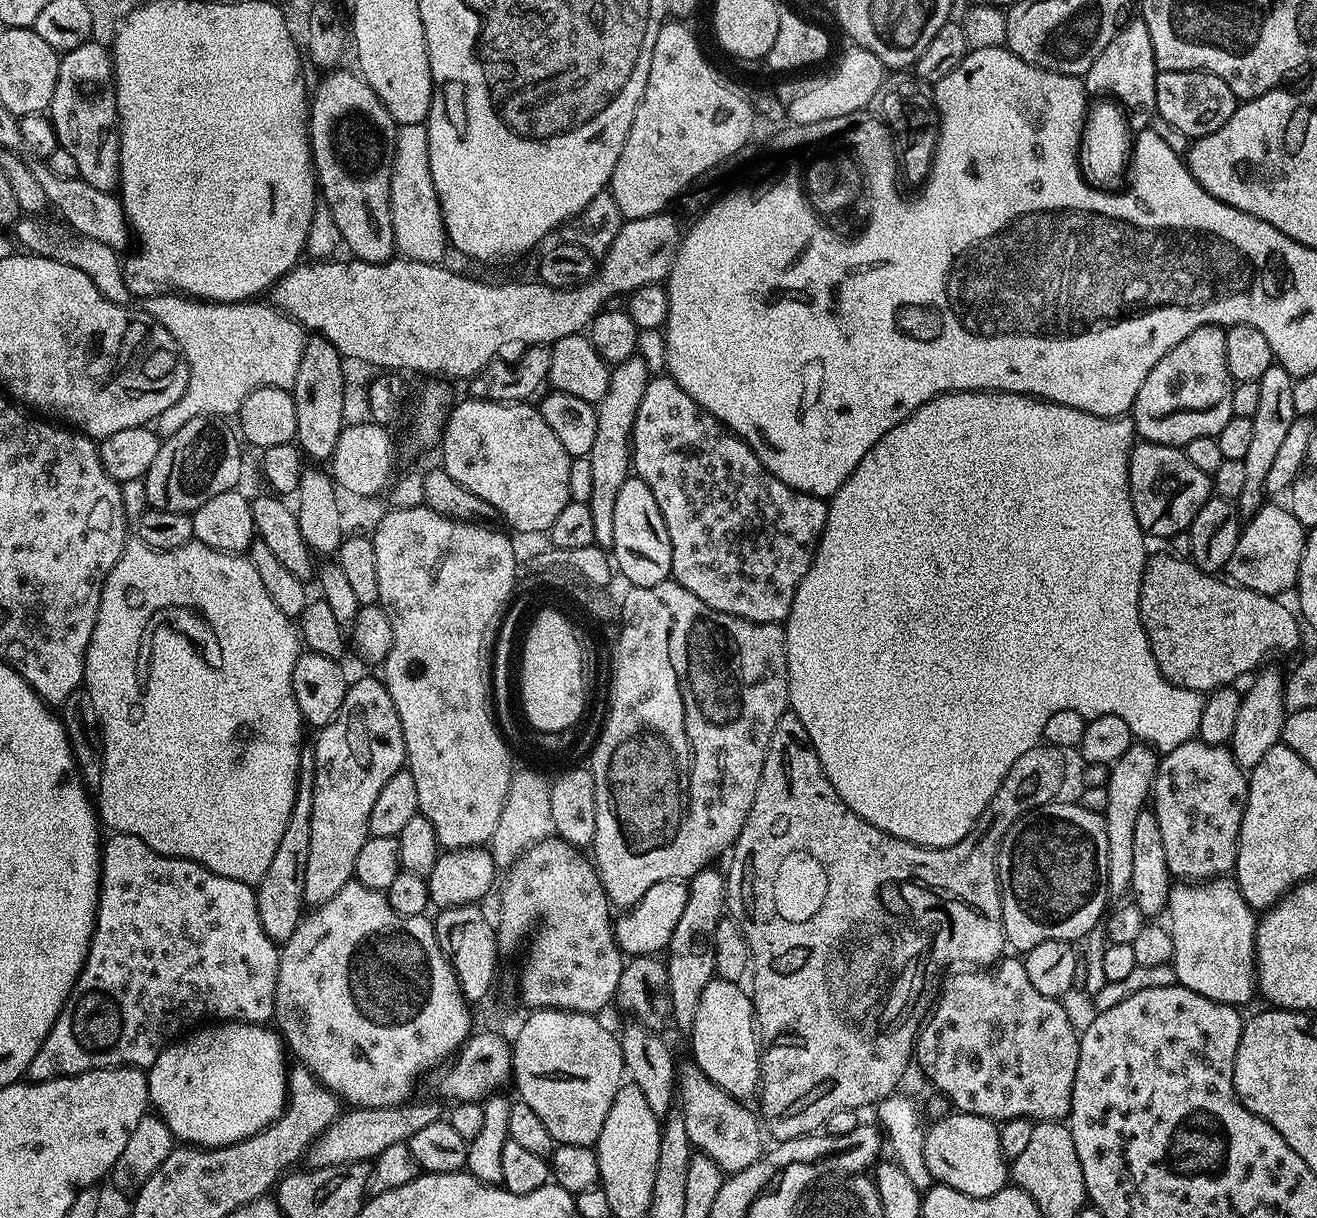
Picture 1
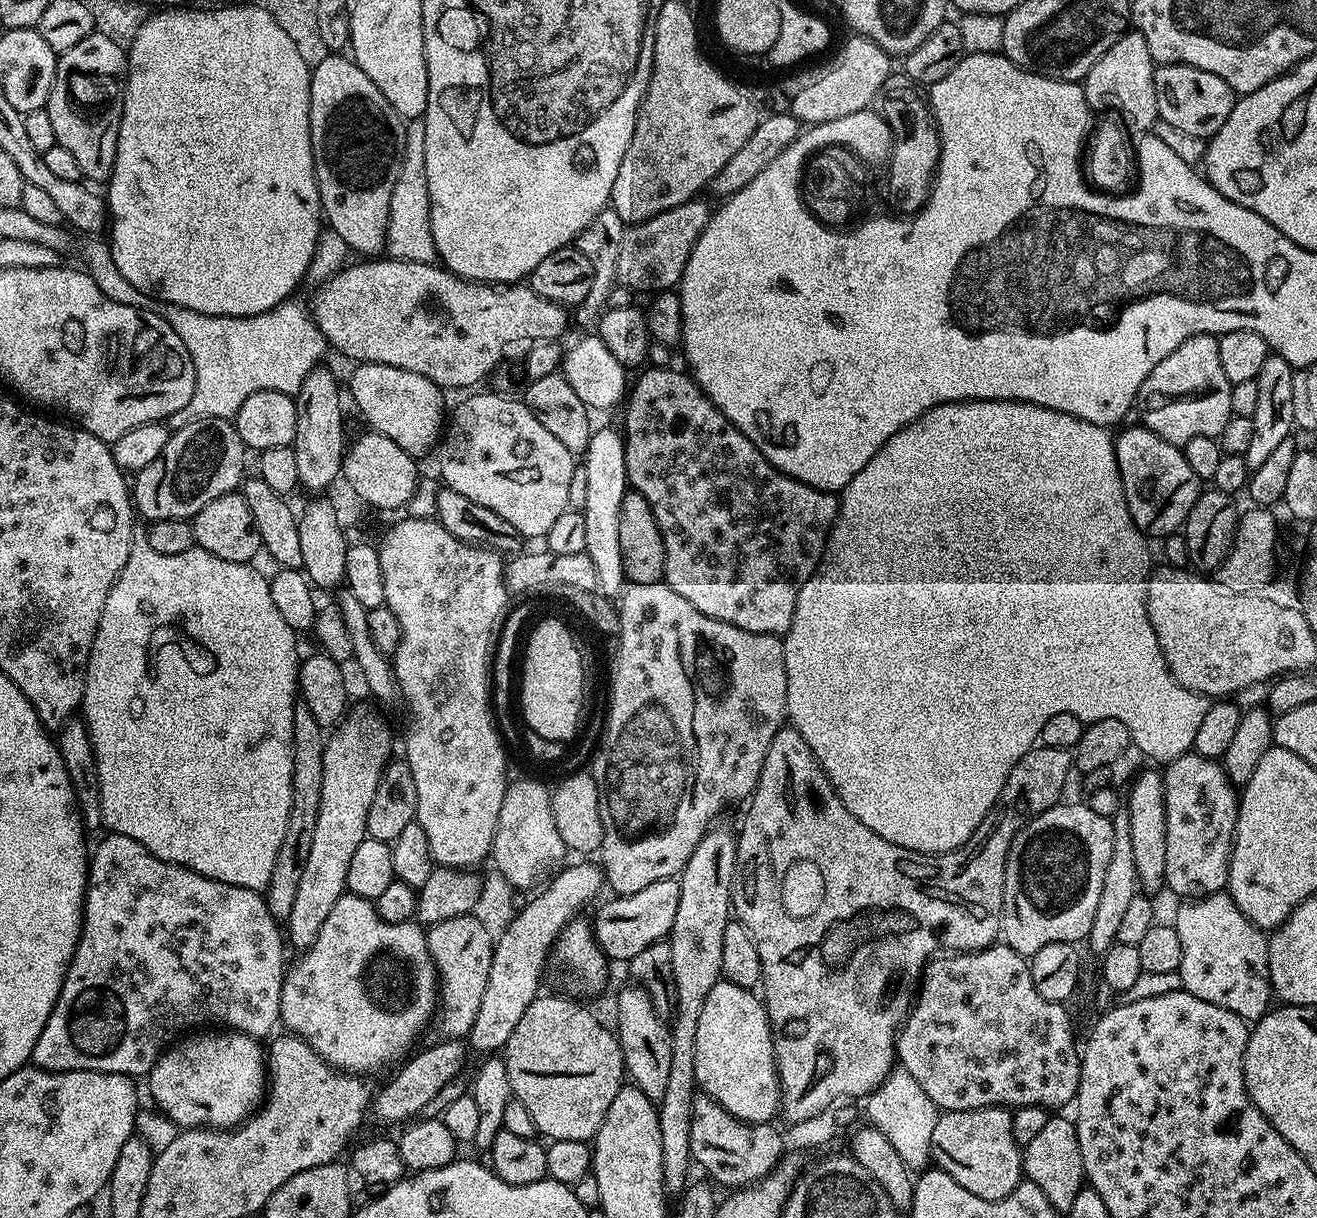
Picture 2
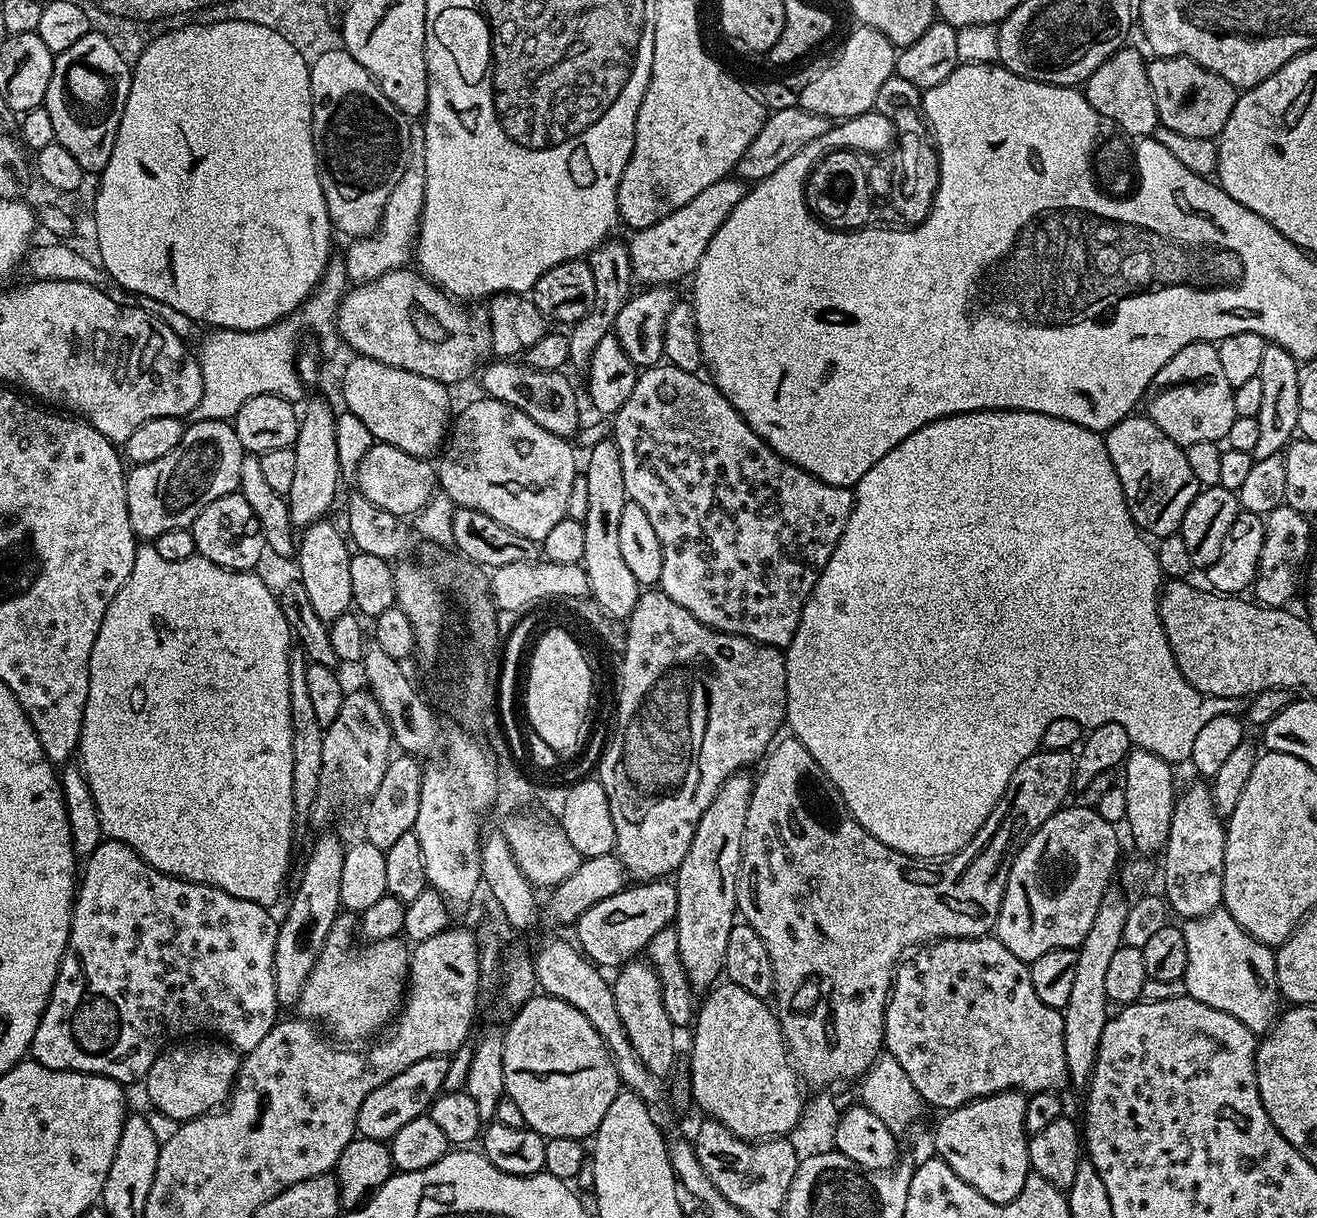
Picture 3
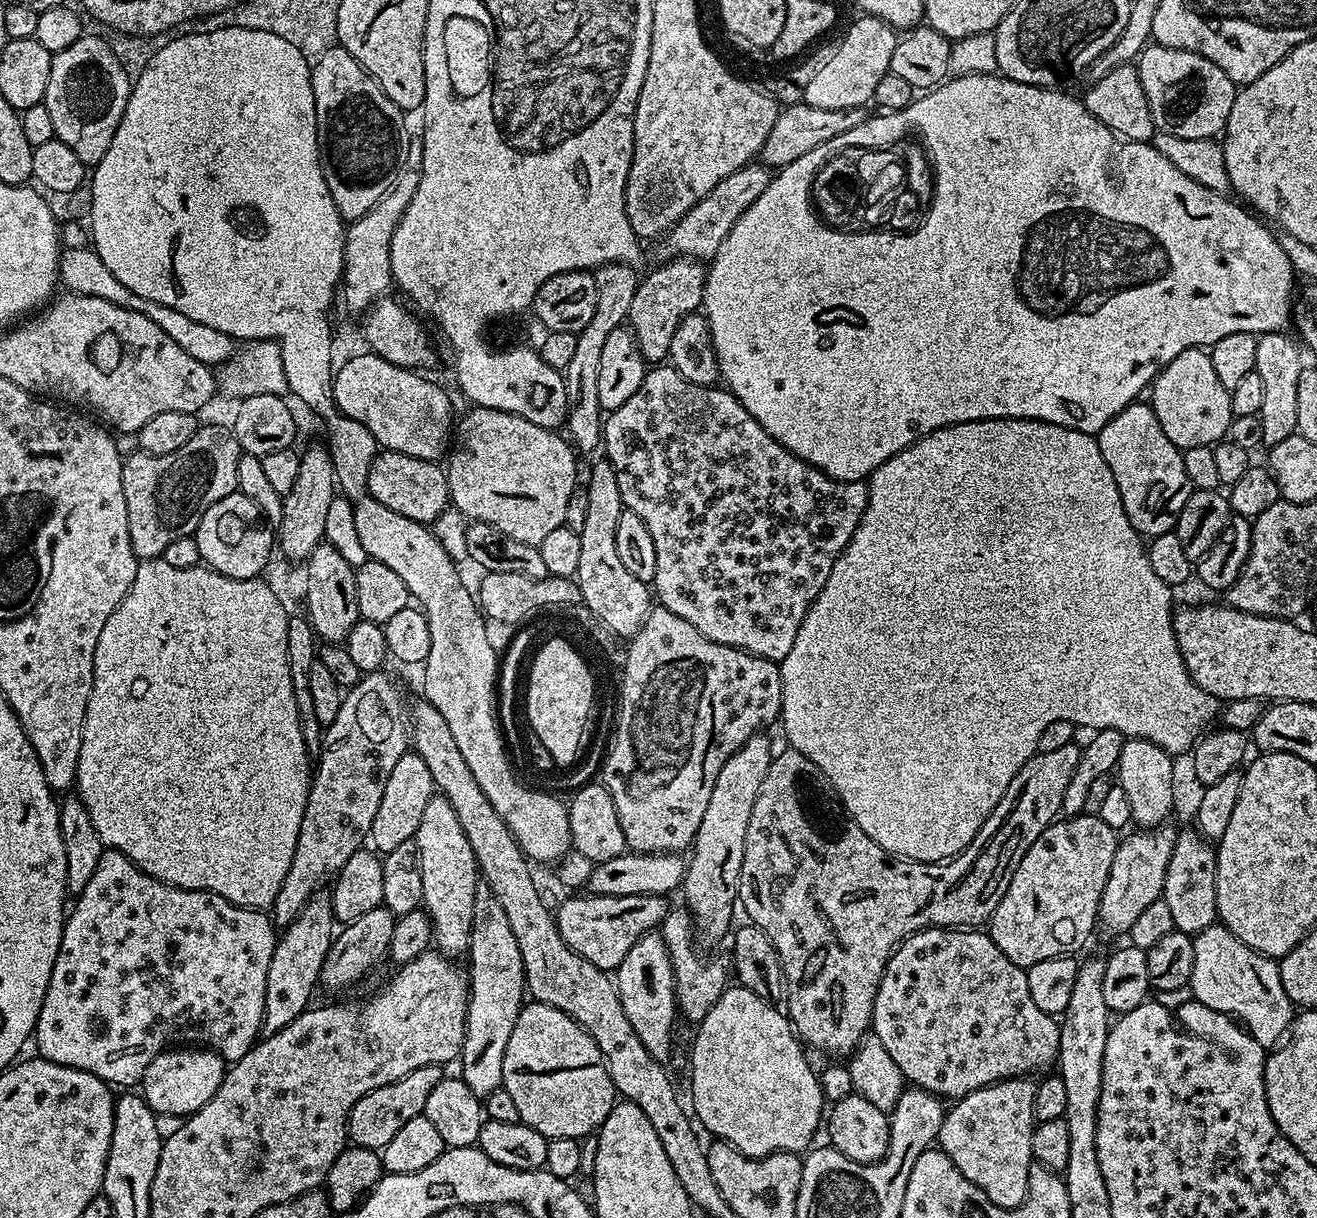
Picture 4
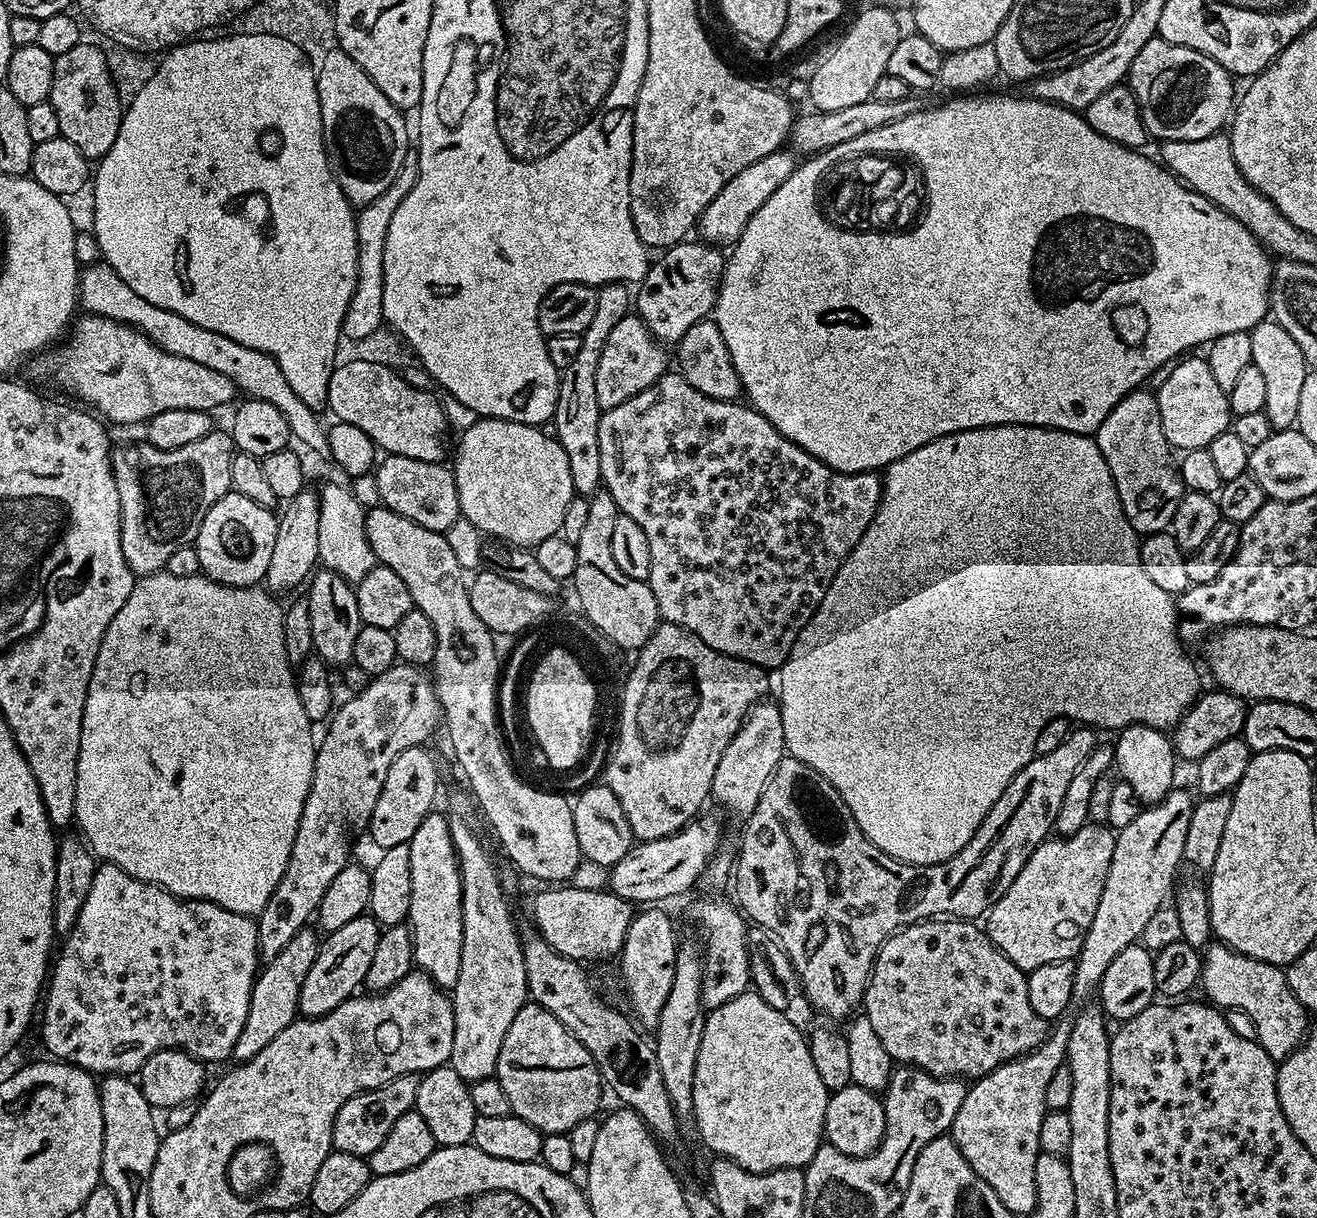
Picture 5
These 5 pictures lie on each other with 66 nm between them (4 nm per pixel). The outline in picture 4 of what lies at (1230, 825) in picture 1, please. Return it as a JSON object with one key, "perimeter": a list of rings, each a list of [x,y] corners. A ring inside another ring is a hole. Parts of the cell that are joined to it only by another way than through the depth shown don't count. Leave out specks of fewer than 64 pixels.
{"perimeter":[[[1181,831],[1170,854],[1170,866],[1166,866],[1164,895],[1162,899],[1170,909],[1175,931],[1193,937],[1196,933],[1217,923],[1216,914],[1216,848],[1199,832]]]}

